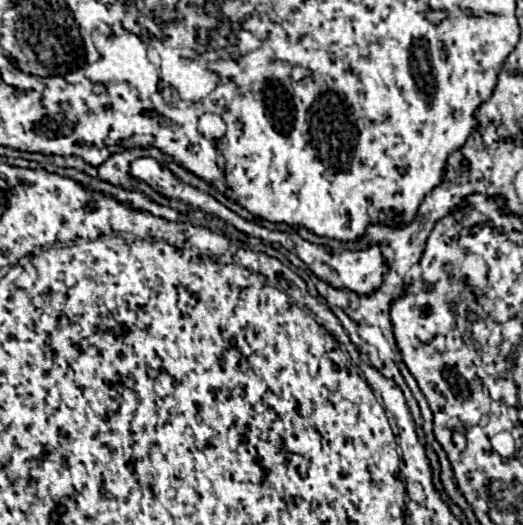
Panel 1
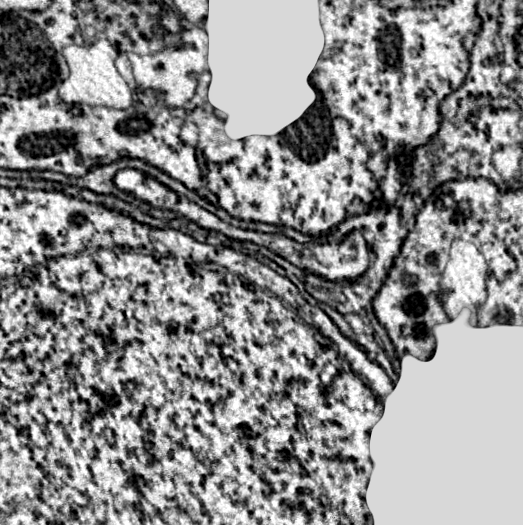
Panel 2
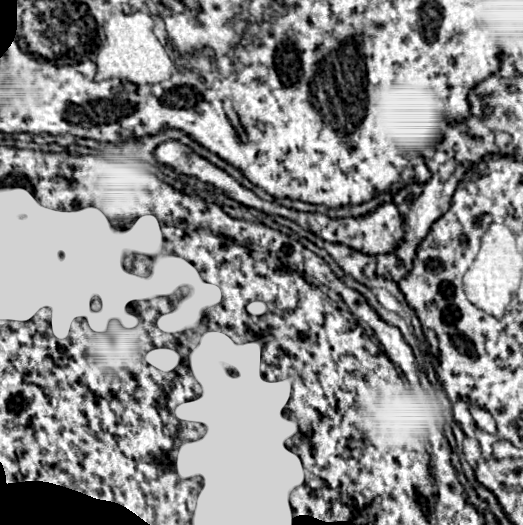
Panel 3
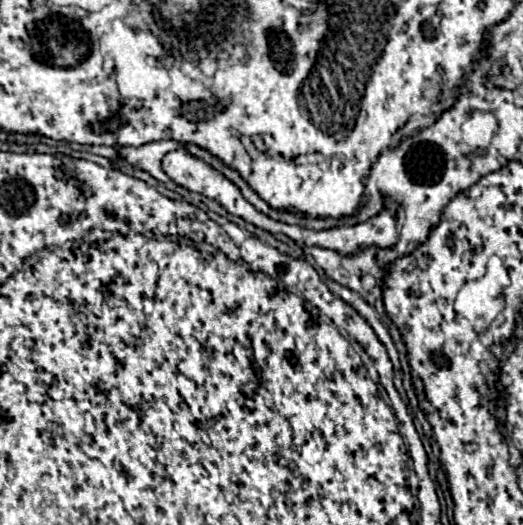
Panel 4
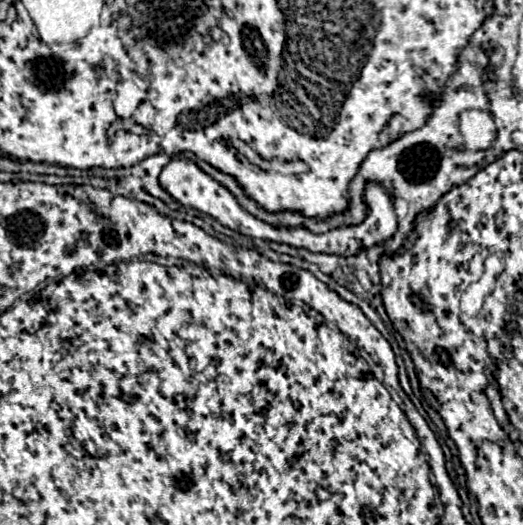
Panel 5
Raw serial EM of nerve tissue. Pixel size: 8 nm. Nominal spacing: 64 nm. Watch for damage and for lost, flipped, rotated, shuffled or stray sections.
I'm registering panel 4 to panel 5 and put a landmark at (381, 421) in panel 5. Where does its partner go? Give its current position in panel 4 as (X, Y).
(369, 420)

